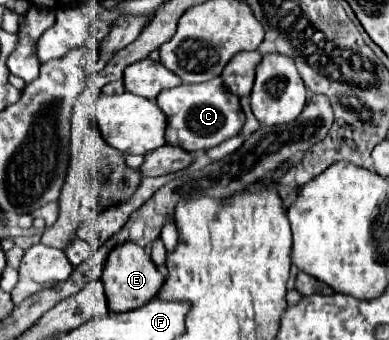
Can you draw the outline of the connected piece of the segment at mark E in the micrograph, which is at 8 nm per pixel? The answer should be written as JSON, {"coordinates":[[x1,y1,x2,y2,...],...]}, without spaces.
{"coordinates":[[121,244,119,248,115,248,115,252,109,252,103,270,103,282,105,282,105,296,109,302,109,310,119,314,141,308,151,298,155,298,163,284,163,276,155,268,147,248,139,248,137,244]]}

